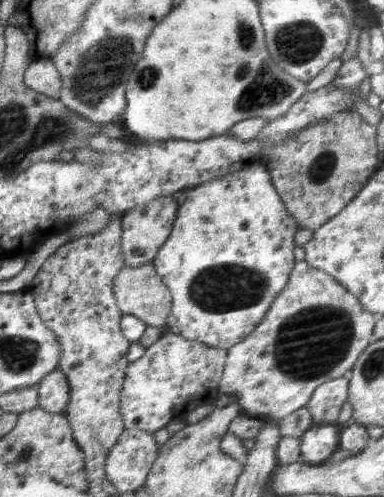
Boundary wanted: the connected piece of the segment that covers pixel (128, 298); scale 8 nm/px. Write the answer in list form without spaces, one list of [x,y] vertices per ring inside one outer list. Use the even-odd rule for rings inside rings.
[[[152,262],[138,267],[122,266],[116,281],[113,282],[113,287],[116,292],[117,306],[124,314],[135,315],[148,326],[165,325],[171,310],[172,296],[160,274],[154,271]]]

